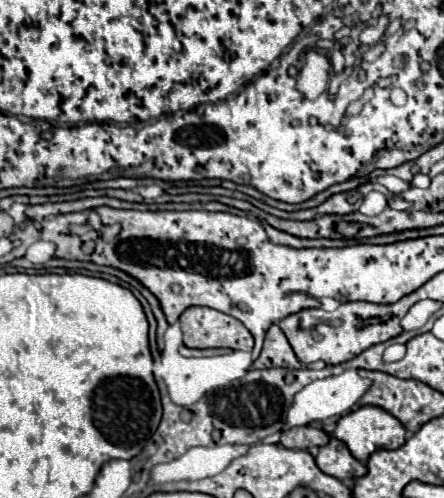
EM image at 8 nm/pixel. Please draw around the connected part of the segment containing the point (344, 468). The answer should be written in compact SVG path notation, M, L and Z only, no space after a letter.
M331 437L327 445L319 447L319 455L315 457L315 461L323 473L345 481L353 481L367 473L365 463L357 461L347 449L347 445L335 437Z

